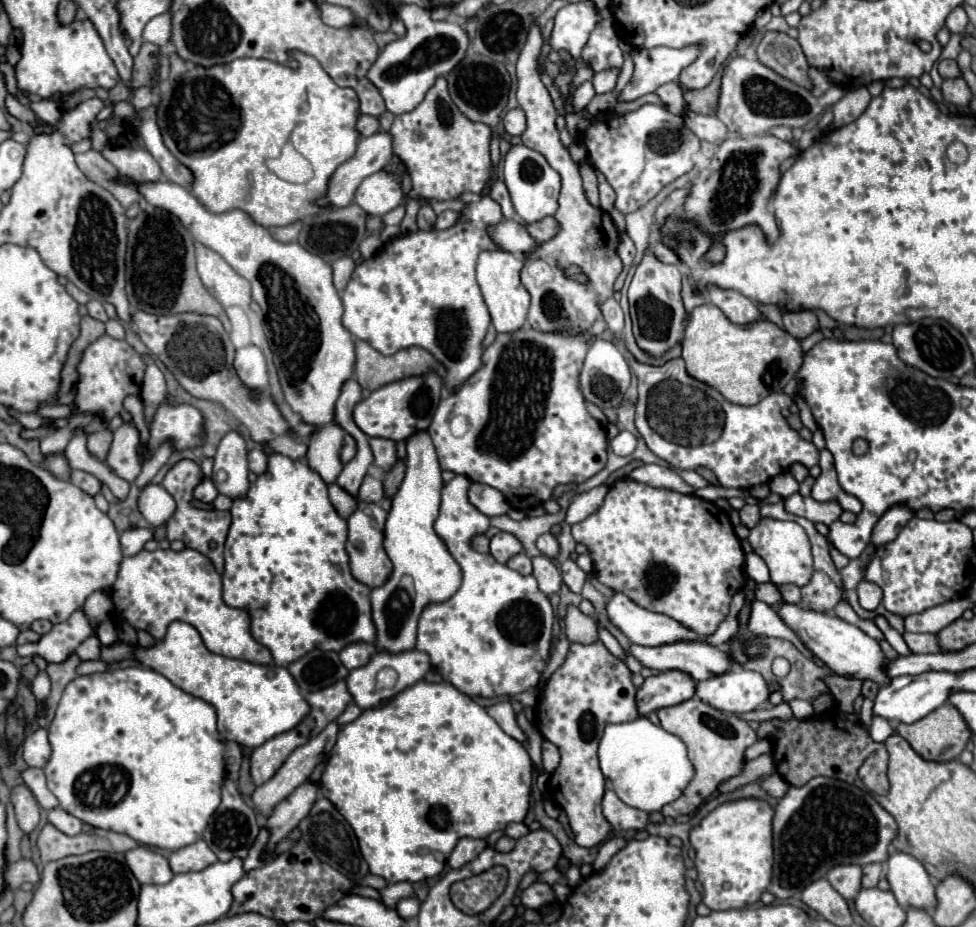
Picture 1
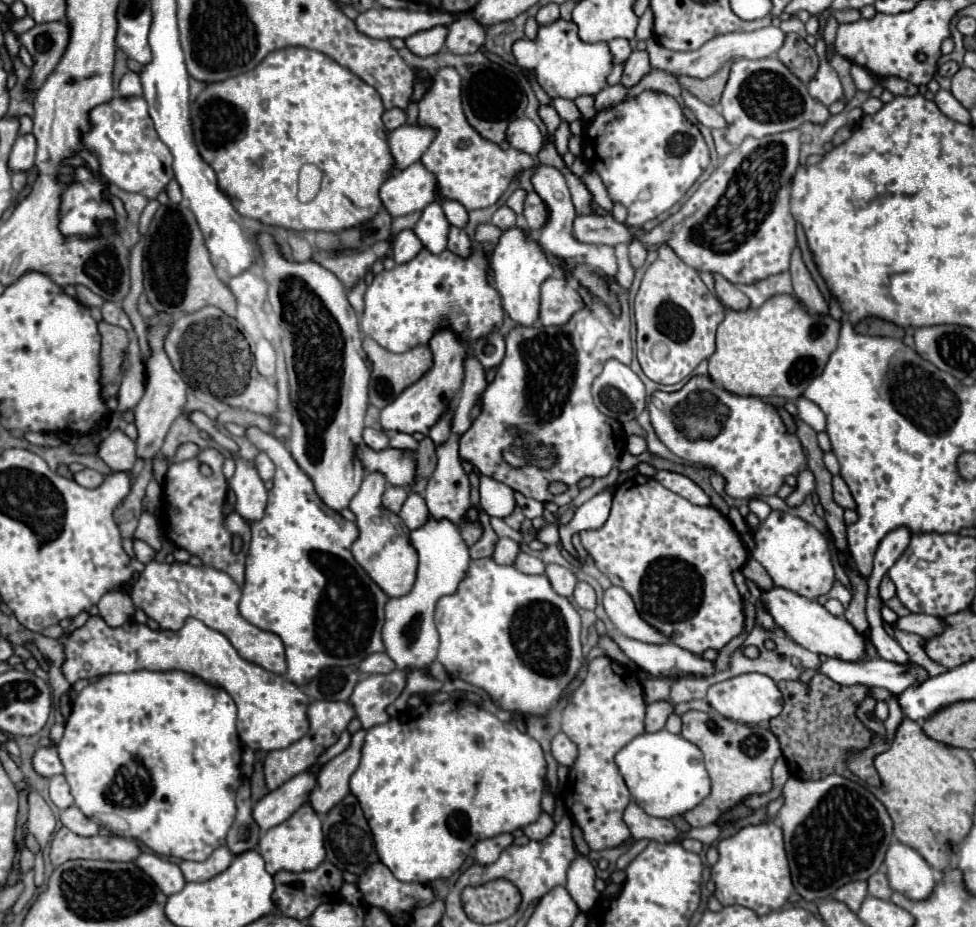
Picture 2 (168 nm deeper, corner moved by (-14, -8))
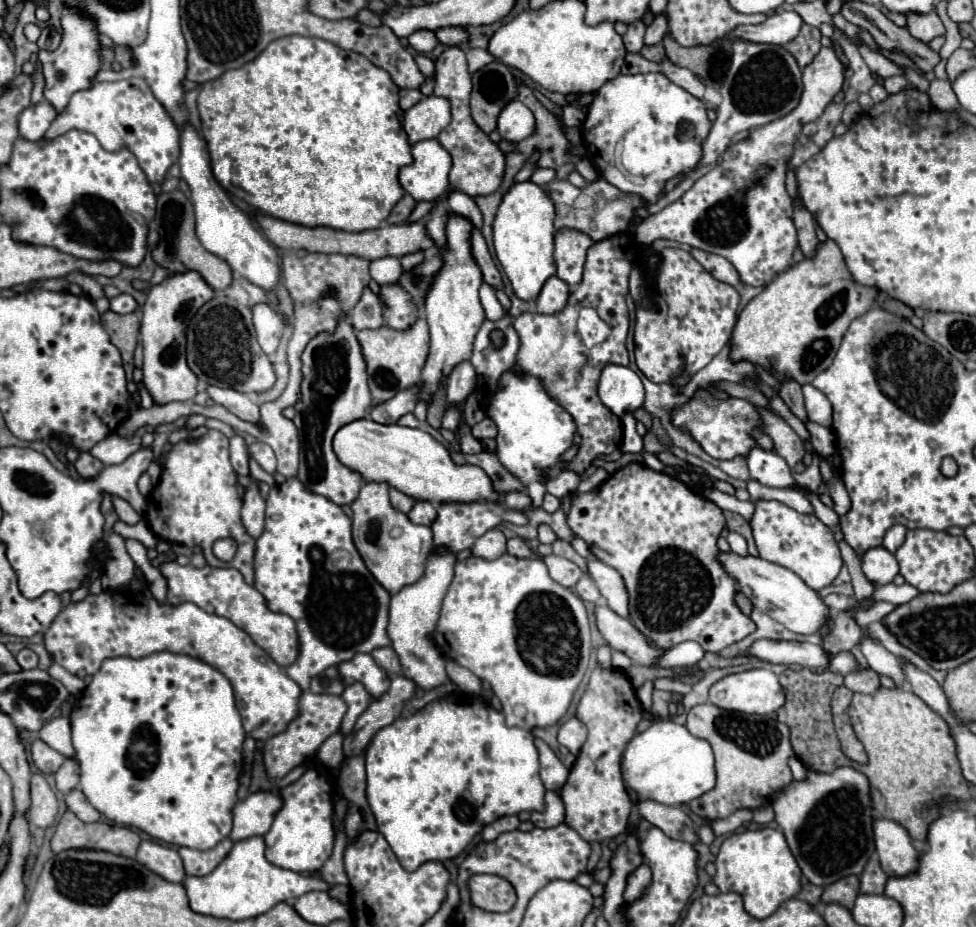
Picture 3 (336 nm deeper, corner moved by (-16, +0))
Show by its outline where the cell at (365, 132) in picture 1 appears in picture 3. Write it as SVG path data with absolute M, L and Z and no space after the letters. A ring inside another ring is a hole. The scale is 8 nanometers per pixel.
M402 89L402 91L400 91L400 109L402 109L402 111L408 111L408 109L410 109L412 105L416 105L420 99L422 99L420 91L416 91L416 89Z

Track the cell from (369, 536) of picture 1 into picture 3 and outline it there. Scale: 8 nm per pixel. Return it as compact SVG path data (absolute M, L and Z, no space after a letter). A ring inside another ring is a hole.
M364 483L360 489L358 499L350 505L354 515L352 515L352 537L354 537L354 545L358 549L358 553L362 555L366 567L370 569L370 573L376 577L376 581L390 593L394 595L396 591L400 591L406 585L416 583L426 567L426 557L432 549L432 531L426 525L414 525L410 523L408 515L404 515L402 511L396 511L390 501L388 501L388 483Z

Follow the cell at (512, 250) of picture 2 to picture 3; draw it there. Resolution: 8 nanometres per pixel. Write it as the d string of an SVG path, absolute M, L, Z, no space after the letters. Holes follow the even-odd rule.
M530 181L516 183L504 195L494 221L496 257L512 283L514 295L522 301L534 301L546 283L556 273L554 251L554 205L546 191Z

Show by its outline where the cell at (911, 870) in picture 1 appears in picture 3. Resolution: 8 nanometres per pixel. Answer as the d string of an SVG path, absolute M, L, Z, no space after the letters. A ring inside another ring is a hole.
M876 819L874 841L882 869L888 877L908 875L908 871L916 867L916 855L920 855L920 851L912 845L908 831L898 823L890 819Z

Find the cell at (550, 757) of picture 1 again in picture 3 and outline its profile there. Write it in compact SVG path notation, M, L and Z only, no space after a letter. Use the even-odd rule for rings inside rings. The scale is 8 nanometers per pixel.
M576 717L568 719L558 731L558 743L568 747L572 755L580 753L580 747L584 745L584 741L586 741L586 727Z

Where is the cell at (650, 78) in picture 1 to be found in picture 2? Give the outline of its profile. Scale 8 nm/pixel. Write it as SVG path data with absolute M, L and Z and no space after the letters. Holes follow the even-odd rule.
M768 25L764 29L758 31L750 31L750 33L726 33L726 35L718 35L714 39L710 39L706 45L702 45L696 51L686 51L686 53L676 53L670 49L664 49L660 43L656 43L654 39L646 41L646 51L650 55L650 65L670 71L674 77L678 75L690 75L690 77L698 77L698 79L706 79L710 75L714 75L714 71L718 71L718 67L722 67L726 61L730 59L764 59L764 57L772 57L778 53L778 49L784 45L786 33L780 27Z

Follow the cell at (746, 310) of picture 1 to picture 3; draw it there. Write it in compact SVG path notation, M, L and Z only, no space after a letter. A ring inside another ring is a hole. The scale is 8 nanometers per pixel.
M692 249L692 257L706 269L706 271L712 271L712 277L722 281L722 283L728 283L732 287L738 287L740 285L740 277L736 275L736 269L732 267L732 263L728 263L728 259L720 257L720 255L712 255L712 253L706 253L706 251L700 251L700 249Z

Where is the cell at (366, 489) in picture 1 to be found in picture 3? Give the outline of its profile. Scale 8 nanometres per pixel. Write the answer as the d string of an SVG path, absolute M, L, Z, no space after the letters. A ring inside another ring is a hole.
M392 487L392 489L390 489L390 503L392 503L392 507L396 507L398 511L408 513L408 511L412 509L412 505L414 505L414 499L408 499L408 495L404 495L402 491L396 491L396 489Z

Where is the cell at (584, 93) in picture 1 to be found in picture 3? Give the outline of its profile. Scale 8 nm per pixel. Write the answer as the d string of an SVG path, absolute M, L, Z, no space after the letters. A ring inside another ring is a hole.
M634 21L634 23L628 27L626 35L622 37L622 39L624 39L624 47L626 47L628 53L638 53L638 51L644 47L644 43L642 43L644 31L646 31L646 27L644 27L642 21Z

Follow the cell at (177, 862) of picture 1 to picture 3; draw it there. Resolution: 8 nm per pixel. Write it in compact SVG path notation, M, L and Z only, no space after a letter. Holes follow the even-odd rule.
M222 839L210 851L196 851L196 849L188 849L188 847L180 847L180 857L184 861L186 875L196 875L196 877L208 875L214 867L220 865L220 861L228 855L232 845L234 843L230 839Z

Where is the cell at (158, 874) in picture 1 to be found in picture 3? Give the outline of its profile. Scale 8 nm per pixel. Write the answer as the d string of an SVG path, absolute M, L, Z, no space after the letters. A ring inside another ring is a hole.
M142 841L136 859L170 883L182 883L182 879L186 877L178 851L164 847L156 841Z

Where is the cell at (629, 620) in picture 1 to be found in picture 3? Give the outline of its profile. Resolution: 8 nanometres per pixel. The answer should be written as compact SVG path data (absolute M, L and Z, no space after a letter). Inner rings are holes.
M588 559L588 573L594 579L594 583L598 585L608 607L612 611L616 611L620 617L628 619L628 591L624 587L622 575L614 567L610 567L598 559Z

